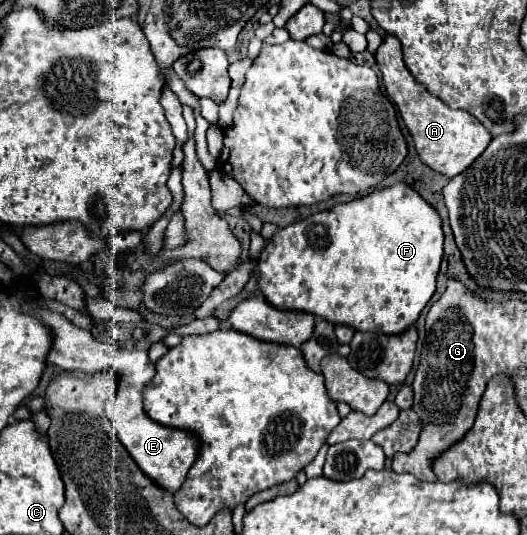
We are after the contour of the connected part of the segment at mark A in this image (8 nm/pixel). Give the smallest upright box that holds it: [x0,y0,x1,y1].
[376,36,492,178]

